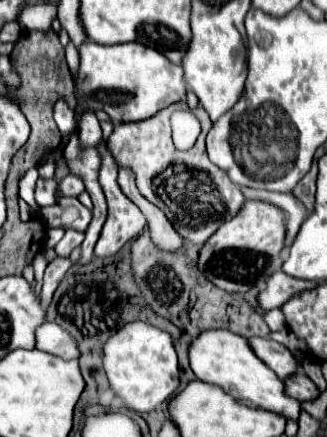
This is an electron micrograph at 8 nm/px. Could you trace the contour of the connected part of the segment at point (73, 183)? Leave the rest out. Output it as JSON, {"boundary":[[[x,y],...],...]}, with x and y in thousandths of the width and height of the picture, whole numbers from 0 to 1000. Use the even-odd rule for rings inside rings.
{"boundary":[[[199,403],[180,421],[180,449],[205,449],[205,453],[235,453],[254,439],[254,416],[229,403]]]}

